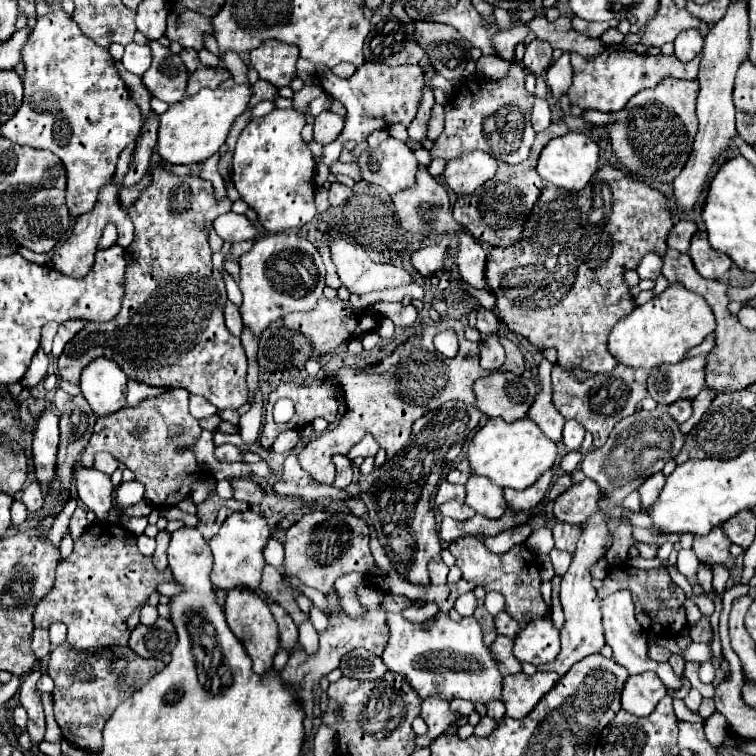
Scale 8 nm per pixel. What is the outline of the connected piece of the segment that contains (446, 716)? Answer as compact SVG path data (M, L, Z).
M430 696L428 700L422 702L422 718L428 724L428 732L414 740L416 748L426 748L438 736L442 736L446 728L452 724L452 720L456 718L456 714L450 712L446 700L440 700L440 696Z

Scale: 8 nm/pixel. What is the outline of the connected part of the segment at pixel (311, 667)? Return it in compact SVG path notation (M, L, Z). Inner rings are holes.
M362 582L358 588L356 588L356 596L362 604L362 608L366 610L366 616L364 618L350 618L346 616L340 606L336 612L332 612L328 616L328 628L320 634L320 644L318 644L318 650L314 656L308 656L302 648L302 644L298 642L292 652L290 652L290 660L286 664L286 668L280 672L282 678L294 686L294 690L298 692L304 708L306 708L306 736L312 734L312 706L314 706L314 688L320 686L320 680L330 674L334 668L338 668L340 664L340 658L344 654L348 654L350 650L354 648L366 648L370 652L374 652L376 656L382 656L384 652L384 646L388 642L388 626L386 626L386 612L382 608L382 602L384 602L384 596L386 596L386 590L374 586L374 584L368 584L368 582Z

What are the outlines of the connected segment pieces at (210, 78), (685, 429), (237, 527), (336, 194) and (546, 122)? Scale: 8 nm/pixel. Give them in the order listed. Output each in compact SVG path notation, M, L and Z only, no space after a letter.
M198 68L196 72L190 74L188 78L188 86L186 86L186 94L194 96L198 90L202 88L218 88L224 80L228 78L228 72L224 68Z
M704 388L704 390L702 390L702 392L692 400L692 416L690 416L690 418L680 426L682 434L688 434L688 432L692 430L692 426L702 418L704 410L710 406L712 398L714 398L714 392L712 392L712 390L708 390L708 388Z
M246 510L246 512L234 512L230 514L224 524L220 526L218 534L210 538L210 548L214 554L214 568L210 574L210 580L214 586L222 590L230 590L234 586L248 586L250 590L258 590L262 570L266 566L264 560L264 548L270 538L270 526L264 516L258 512Z
M334 182L332 186L330 186L330 206L340 206L342 202L346 202L348 200L348 196L350 196L350 188L348 186L344 186L344 184L340 184L340 182Z
M536 98L536 104L532 108L532 128L536 132L542 132L550 126L550 108L544 98Z

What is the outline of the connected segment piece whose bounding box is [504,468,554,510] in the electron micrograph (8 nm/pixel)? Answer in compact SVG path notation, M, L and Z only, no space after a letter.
M550 468L548 472L540 476L540 480L536 480L536 484L532 484L532 488L526 488L526 490L504 488L504 498L508 502L508 508L510 510L532 510L546 496L552 480L554 480L554 470Z

